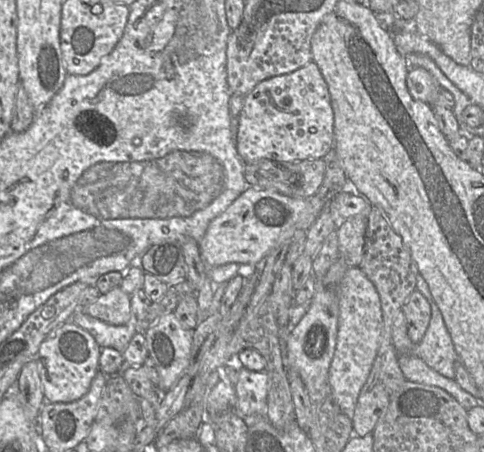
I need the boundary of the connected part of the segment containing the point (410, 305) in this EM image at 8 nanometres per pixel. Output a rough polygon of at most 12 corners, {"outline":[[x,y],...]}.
{"outline":[[416,289],[401,308],[415,344],[431,317],[427,299]]}

